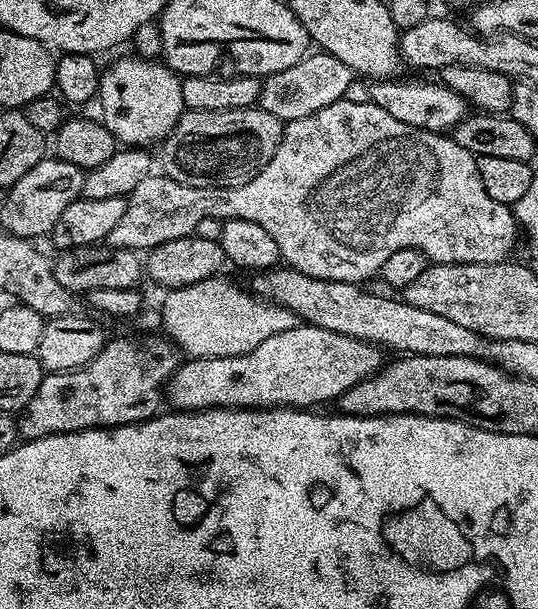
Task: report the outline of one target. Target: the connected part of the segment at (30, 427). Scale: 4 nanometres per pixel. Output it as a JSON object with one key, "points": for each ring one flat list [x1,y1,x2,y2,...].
{"points":[[163,334,109,338,98,357,94,357,86,366,79,367,76,371,45,374,42,385,38,385,38,393,34,393,24,410,19,412,19,434,25,440,30,440,54,433,89,431,91,427,121,427,127,423,141,423,144,419,151,419,161,410,160,399,162,403,166,395,166,384,181,362,182,355,176,344]]}

